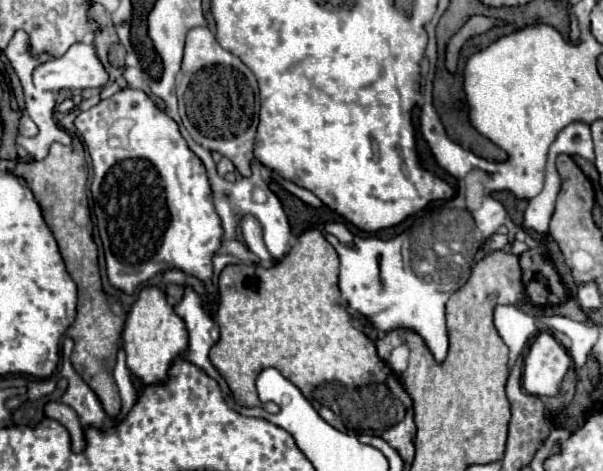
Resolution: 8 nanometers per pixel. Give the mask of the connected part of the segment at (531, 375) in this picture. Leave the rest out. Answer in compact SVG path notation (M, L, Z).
M541 333L525 357L523 387L537 397L553 397L573 361L567 349L557 343L549 333Z

